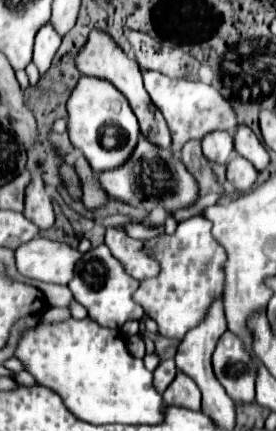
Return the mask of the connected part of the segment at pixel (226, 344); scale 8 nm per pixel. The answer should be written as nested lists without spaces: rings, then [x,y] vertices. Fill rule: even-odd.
[[[224,332],[212,356],[212,366],[218,382],[226,388],[234,402],[254,402],[254,380],[256,366],[246,354],[240,338],[232,332]]]

